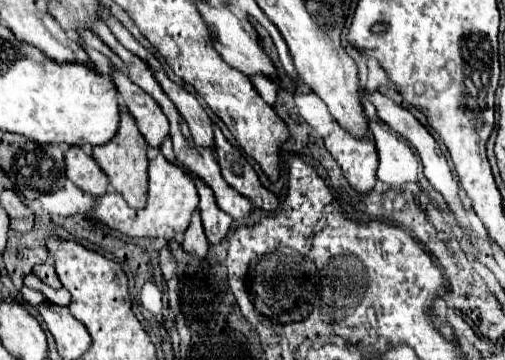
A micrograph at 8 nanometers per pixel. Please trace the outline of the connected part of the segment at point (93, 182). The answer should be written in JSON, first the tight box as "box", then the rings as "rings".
{"box":[65,146,107,196],"rings":[[[69,146],[69,150],[65,152],[65,172],[67,178],[85,194],[101,196],[103,192],[107,192],[107,176],[97,166],[97,162],[79,146]]]}

